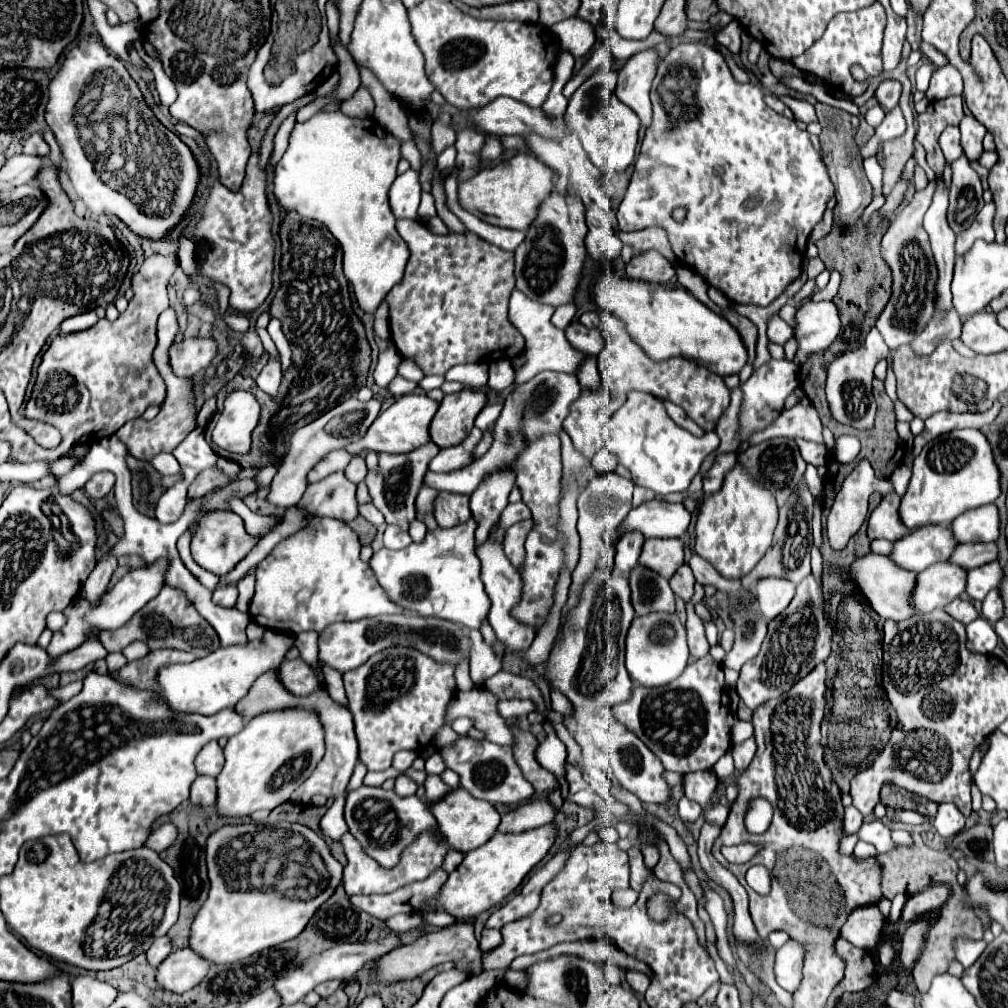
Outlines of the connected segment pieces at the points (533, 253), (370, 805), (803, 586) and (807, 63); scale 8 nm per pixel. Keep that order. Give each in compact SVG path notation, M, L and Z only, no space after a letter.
M554 189L538 207L538 215L530 223L524 243L520 243L514 251L516 287L538 303L552 307L572 303L586 257L586 231L588 227L584 221L584 205L580 197L574 191L558 193Z
M362 785L356 791L348 793L346 809L344 809L346 823L350 827L350 833L358 839L362 849L378 861L382 867L396 867L400 861L402 851L424 831L440 835L438 823L434 815L428 811L426 803L420 801L416 795L412 797L398 797L394 791L384 791L382 787L366 787Z
M810 575L798 585L792 603L768 623L768 635L762 643L760 653L744 663L736 683L740 699L750 709L756 709L768 699L780 697L804 675L808 675L808 671L812 671L816 663L826 661L826 657L830 655L830 645L832 645L832 625L824 609L822 585Z
M874 1L868 7L858 9L856 13L840 13L828 23L824 35L804 55L792 59L792 63L800 71L814 73L822 81L832 83L832 87L836 87L836 89L842 89L850 95L862 95L868 85L854 81L852 75L850 75L850 67L854 63L860 63L866 69L866 73L872 75L872 77L882 73L880 39L882 39L882 33L884 33L884 25L886 25L886 13L884 13L884 7L878 1Z

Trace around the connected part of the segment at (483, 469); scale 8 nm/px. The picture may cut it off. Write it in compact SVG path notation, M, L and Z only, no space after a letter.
M544 371L532 377L528 383L518 385L504 401L504 409L498 417L498 421L492 425L494 443L486 455L476 459L472 465L452 471L452 473L432 473L426 471L424 485L434 487L438 491L450 491L450 493L466 493L470 495L484 475L500 469L500 467L514 467L516 455L520 455L520 447L524 447L524 439L536 439L536 435L544 435L544 431L558 433L562 429L562 421L568 415L568 407L576 395L580 395L580 385L576 375L572 373L558 373L558 371Z

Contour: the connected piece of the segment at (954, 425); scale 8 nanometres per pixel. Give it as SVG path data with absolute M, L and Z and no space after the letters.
M996 401L988 411L984 413L936 413L932 415L930 419L926 419L926 429L914 439L914 447L912 447L912 455L920 455L922 447L932 441L934 437L942 435L942 433L948 433L948 431L954 431L954 429L964 429L964 427L974 427L974 429L982 429L986 425L990 425L998 411L1000 411L1002 403Z

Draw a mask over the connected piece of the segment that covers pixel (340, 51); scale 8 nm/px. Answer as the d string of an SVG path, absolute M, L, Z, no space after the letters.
M336 37L333 48L334 53L338 55L337 71L340 74L340 91L336 91L336 97L340 97L340 99L346 101L360 87L360 73L358 73L358 67L354 63L352 55L342 45L340 37Z

